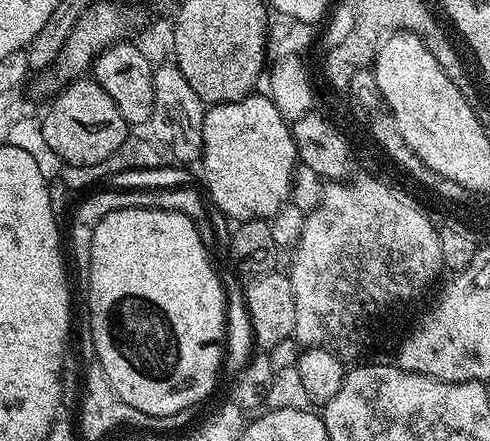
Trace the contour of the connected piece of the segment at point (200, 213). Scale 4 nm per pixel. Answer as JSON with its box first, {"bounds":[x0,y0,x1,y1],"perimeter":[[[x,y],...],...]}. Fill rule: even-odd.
{"bounds":[66,188,216,274],"perimeter":[[[100,188],[97,192],[89,191],[83,197],[84,201],[80,205],[75,205],[72,216],[72,229],[67,229],[66,236],[72,239],[72,252],[70,248],[70,260],[76,263],[76,268],[80,274],[87,273],[90,266],[90,246],[94,238],[94,230],[98,226],[98,222],[102,222],[102,218],[106,218],[106,214],[110,214],[114,210],[130,210],[131,208],[154,208],[156,210],[166,210],[167,212],[177,212],[183,216],[188,216],[190,222],[194,222],[194,226],[198,230],[198,234],[202,238],[202,242],[210,250],[215,249],[216,244],[216,228],[212,225],[213,213],[210,211],[210,204],[203,195],[200,196],[192,188]]]}

